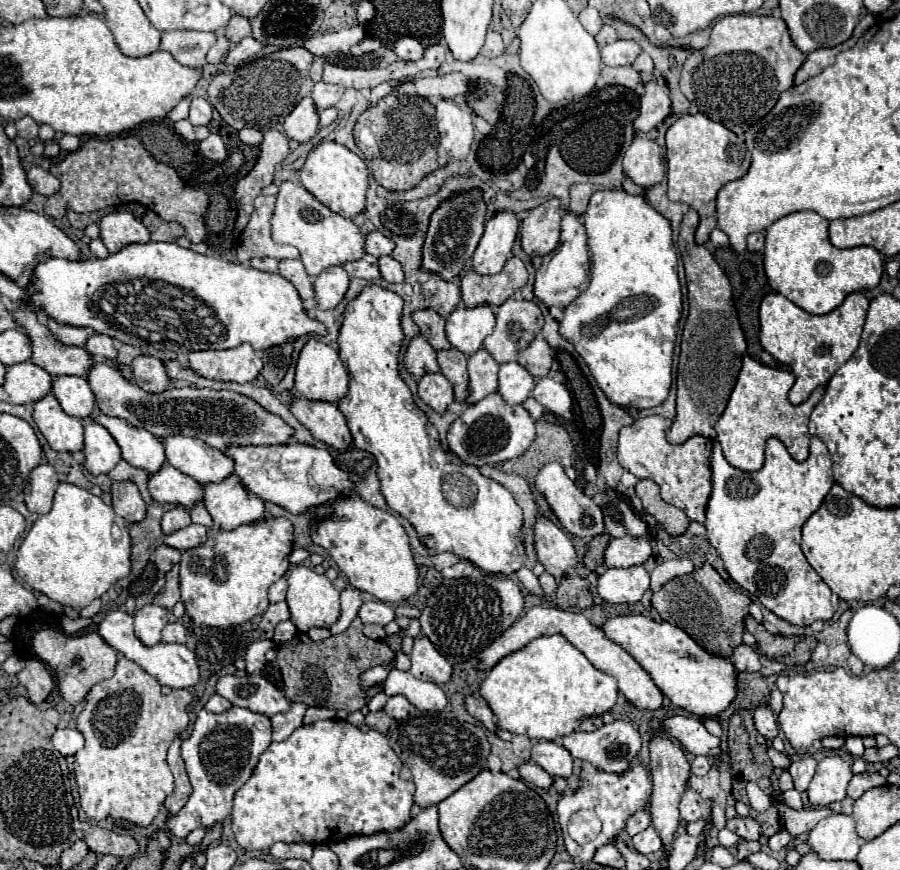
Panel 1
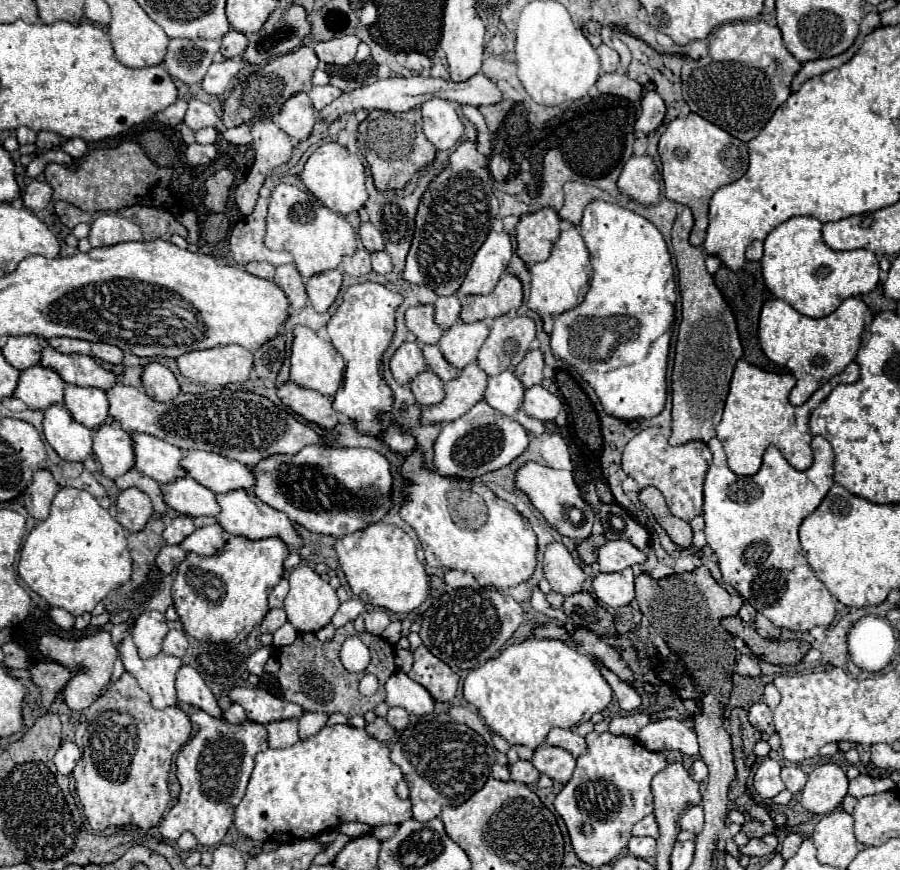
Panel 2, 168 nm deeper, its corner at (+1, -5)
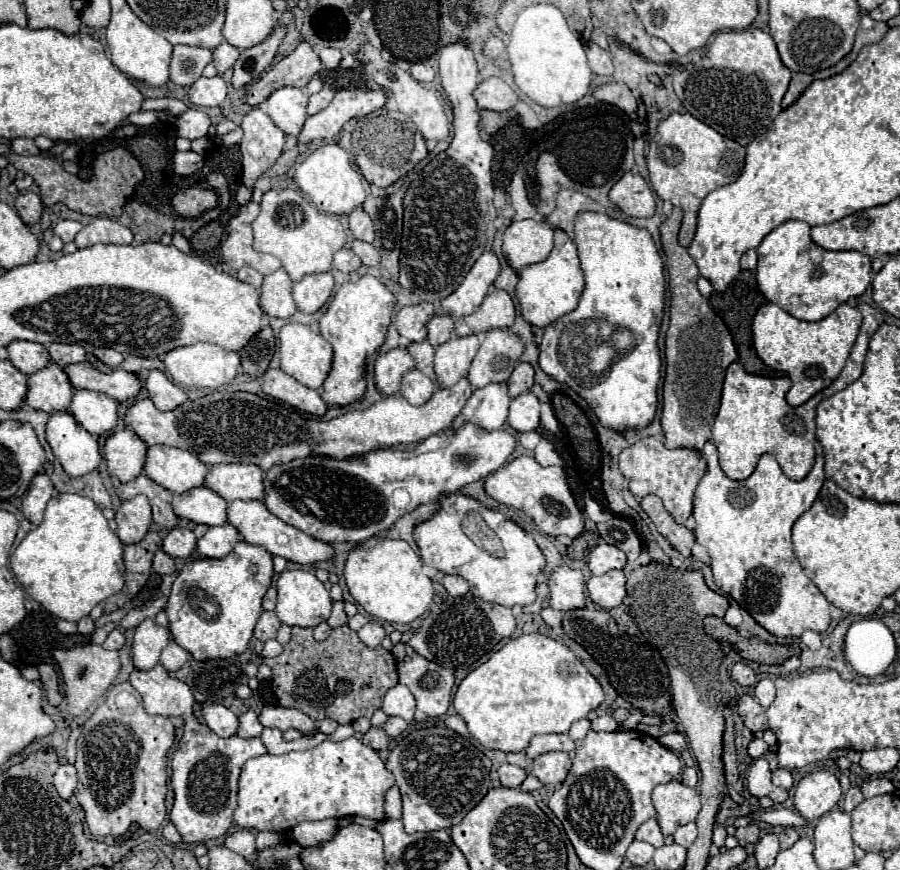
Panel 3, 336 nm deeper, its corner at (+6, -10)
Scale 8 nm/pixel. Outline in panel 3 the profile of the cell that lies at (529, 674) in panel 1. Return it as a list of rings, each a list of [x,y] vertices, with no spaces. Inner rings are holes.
[[[524,634],[508,640],[488,662],[460,682],[454,708],[482,746],[522,752],[534,734],[568,732],[572,722],[586,718],[602,700],[602,686],[570,648],[544,634]]]

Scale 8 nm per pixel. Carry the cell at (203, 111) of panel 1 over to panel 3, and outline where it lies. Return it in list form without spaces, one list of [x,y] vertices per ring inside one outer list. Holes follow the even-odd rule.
[[[190,108],[186,110],[182,116],[176,118],[176,134],[188,140],[196,140],[196,138],[204,138],[210,130],[210,118],[206,112],[198,110],[198,108]]]

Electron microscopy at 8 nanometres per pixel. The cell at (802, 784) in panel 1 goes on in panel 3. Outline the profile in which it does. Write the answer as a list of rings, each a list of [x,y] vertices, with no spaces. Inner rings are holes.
[[[776,768],[776,770],[772,770],[772,782],[776,786],[780,786],[780,788],[790,790],[792,788],[792,774],[788,770],[784,770],[784,768]]]

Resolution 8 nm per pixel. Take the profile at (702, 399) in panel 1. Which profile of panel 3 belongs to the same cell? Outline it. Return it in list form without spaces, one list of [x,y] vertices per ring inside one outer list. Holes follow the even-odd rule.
[[[674,208],[672,216],[660,224],[662,248],[670,274],[670,328],[666,332],[666,376],[662,386],[664,406],[660,420],[666,434],[666,448],[700,450],[710,440],[710,430],[720,406],[724,374],[736,360],[736,348],[726,324],[696,288],[698,268],[688,250],[678,244],[680,224],[680,208]]]

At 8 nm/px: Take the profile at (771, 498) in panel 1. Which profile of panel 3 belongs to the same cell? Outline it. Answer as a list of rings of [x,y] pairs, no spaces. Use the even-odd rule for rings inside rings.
[[[706,442],[702,448],[702,454],[708,462],[708,470],[698,482],[698,488],[694,492],[694,518],[696,518],[696,542],[706,548],[706,552],[712,558],[712,574],[716,586],[732,596],[762,628],[766,628],[774,636],[800,636],[804,630],[814,632],[826,632],[830,626],[830,602],[824,598],[824,594],[814,586],[814,582],[804,574],[800,562],[796,560],[790,530],[792,524],[812,506],[816,500],[822,484],[824,484],[824,458],[822,454],[816,456],[816,464],[810,470],[810,474],[796,482],[790,480],[782,468],[778,466],[776,458],[772,454],[764,454],[756,466],[756,470],[742,482],[736,482],[728,478],[720,464],[718,464],[718,452],[712,442]]]

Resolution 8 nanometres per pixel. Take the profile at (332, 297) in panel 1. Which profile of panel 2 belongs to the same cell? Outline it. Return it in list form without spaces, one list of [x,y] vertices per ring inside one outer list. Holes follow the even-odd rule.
[[[331,269],[331,271],[323,271],[319,275],[313,275],[307,281],[307,295],[311,305],[315,307],[315,311],[325,313],[333,301],[337,299],[337,293],[341,289],[341,277],[343,273],[339,269]]]

